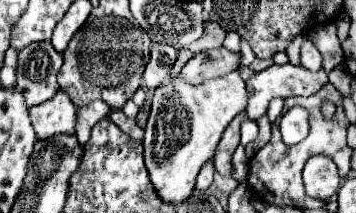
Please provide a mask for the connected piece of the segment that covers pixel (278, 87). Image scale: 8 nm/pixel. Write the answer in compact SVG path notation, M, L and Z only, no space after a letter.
M270 65L268 69L254 73L248 81L248 107L246 115L248 119L260 119L268 103L276 97L286 99L292 95L312 95L316 93L322 85L328 83L328 73L320 69L318 73L304 69L300 65Z

